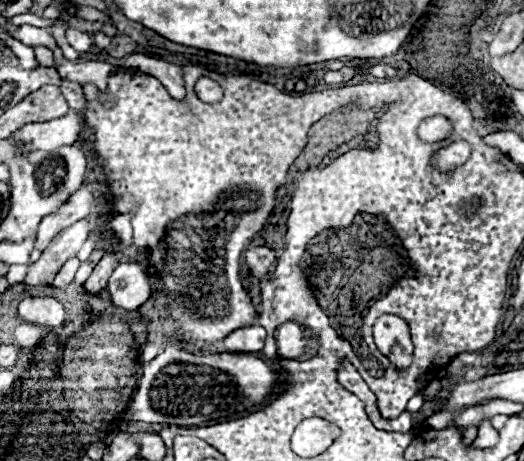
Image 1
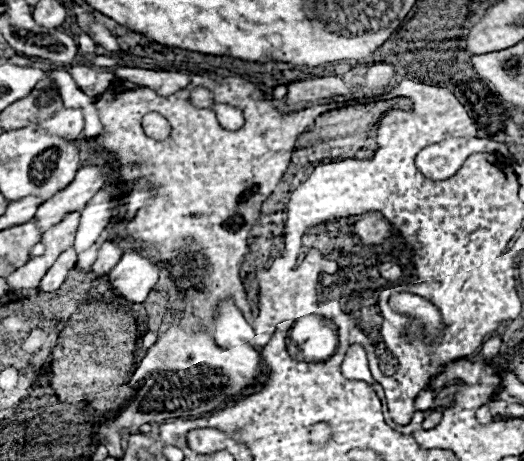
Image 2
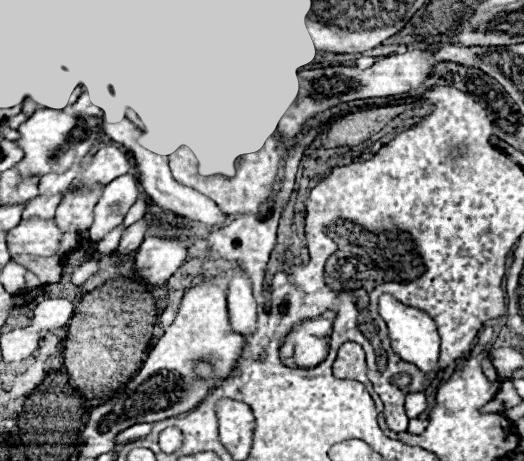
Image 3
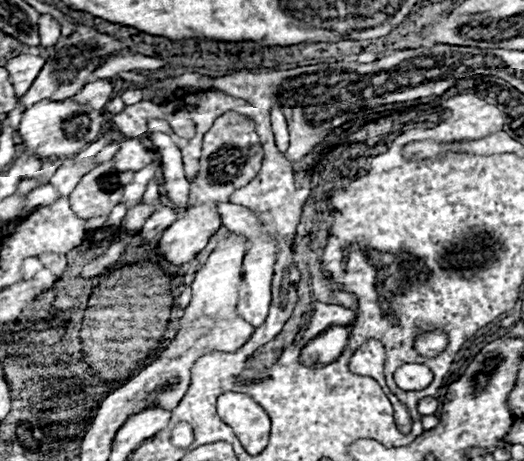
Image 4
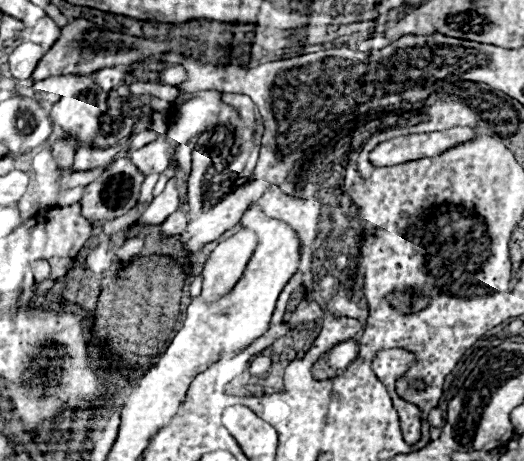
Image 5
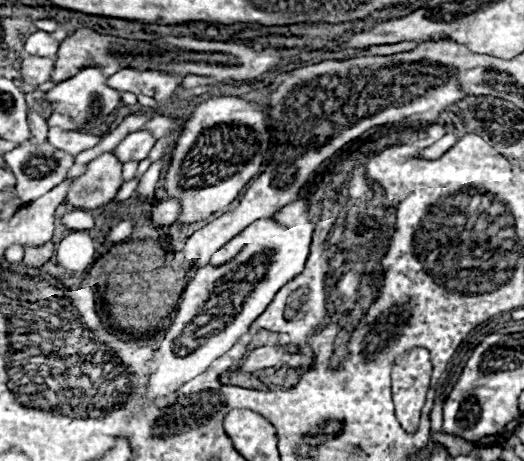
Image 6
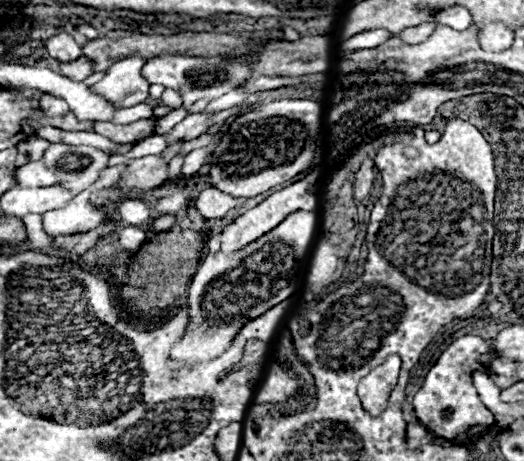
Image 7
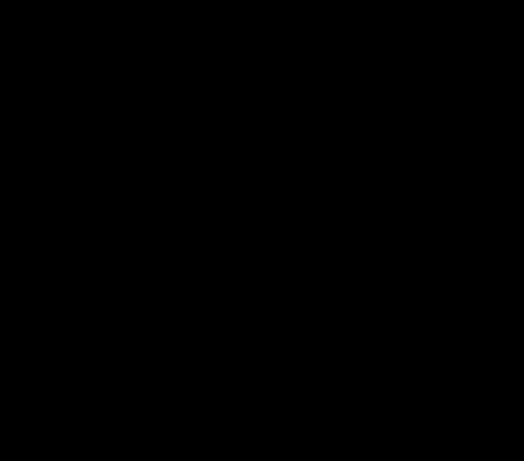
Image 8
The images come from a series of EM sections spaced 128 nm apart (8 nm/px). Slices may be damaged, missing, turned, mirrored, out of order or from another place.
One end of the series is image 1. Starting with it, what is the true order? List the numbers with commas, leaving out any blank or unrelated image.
1, 2, 3, 4, 5, 6, 7

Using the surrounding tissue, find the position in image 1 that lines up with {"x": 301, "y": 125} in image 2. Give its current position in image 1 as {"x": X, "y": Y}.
{"x": 311, "y": 121}

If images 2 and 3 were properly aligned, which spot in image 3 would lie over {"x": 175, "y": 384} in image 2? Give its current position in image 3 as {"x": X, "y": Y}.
{"x": 165, "y": 388}

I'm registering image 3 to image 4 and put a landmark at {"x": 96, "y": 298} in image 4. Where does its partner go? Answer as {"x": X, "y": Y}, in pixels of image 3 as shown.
{"x": 86, "y": 300}

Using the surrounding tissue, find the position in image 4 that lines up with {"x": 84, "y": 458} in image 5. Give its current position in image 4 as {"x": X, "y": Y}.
{"x": 80, "y": 450}

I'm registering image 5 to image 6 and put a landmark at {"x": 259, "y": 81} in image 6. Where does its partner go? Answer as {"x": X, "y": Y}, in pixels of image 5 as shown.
{"x": 258, "y": 72}

